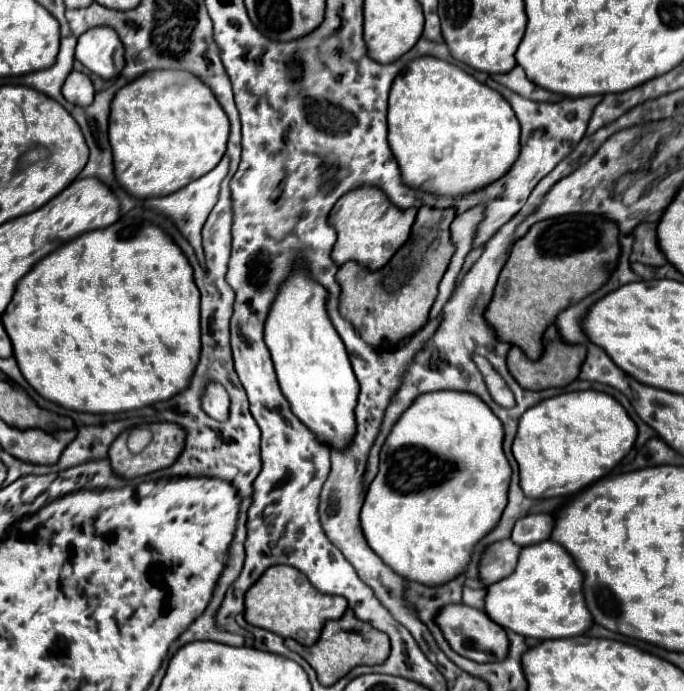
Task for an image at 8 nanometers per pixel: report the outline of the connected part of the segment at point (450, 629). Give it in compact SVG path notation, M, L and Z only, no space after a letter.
M467 604L445 606L441 610L441 616L437 616L437 624L443 628L443 634L451 648L465 658L471 658L475 662L501 662L509 654L507 632L477 608L471 608Z

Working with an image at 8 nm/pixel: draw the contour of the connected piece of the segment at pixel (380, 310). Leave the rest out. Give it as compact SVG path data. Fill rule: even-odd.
M445 232L437 236L411 236L407 244L377 272L369 272L357 262L347 262L337 272L337 284L341 288L339 312L353 324L357 334L375 350L383 342L397 344L407 336L415 336L429 320L429 310L437 298L437 286L447 270L453 254L451 240L445 240Z

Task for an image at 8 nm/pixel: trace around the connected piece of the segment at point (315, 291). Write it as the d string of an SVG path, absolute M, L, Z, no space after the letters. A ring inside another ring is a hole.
M297 270L289 280L285 280L281 292L277 294L277 300L273 302L273 308L265 322L265 342L271 350L279 386L283 390L283 396L289 400L293 414L317 436L321 444L345 450L353 442L353 436L357 432L355 408L359 398L359 382L353 374L347 350L327 316L325 298L325 288L321 288L321 284L317 284L315 280L309 280L305 270Z

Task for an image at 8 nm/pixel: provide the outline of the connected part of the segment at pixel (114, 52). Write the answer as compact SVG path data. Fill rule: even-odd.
M93 28L79 36L75 58L103 80L117 78L125 68L125 48L113 28Z

